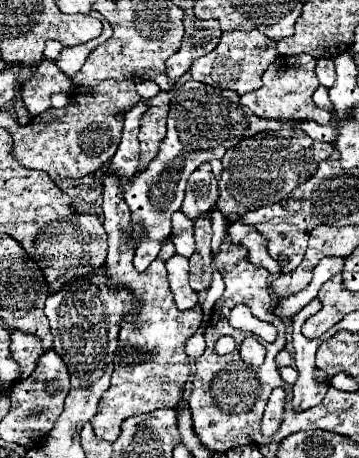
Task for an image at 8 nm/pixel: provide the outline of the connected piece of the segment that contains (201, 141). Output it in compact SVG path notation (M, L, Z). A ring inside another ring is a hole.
M188 79L170 95L172 99L168 113L168 131L164 141L160 143L158 155L134 181L128 181L124 187L124 201L130 207L134 227L132 237L128 239L128 245L132 247L140 245L142 239L164 241L170 237L172 213L180 209L186 181L196 165L212 159L222 159L228 147L234 147L242 139L252 137L260 131L274 129L274 121L252 115L248 109L244 109L244 105L240 105L240 97L230 95L230 91L226 89L214 89Z

